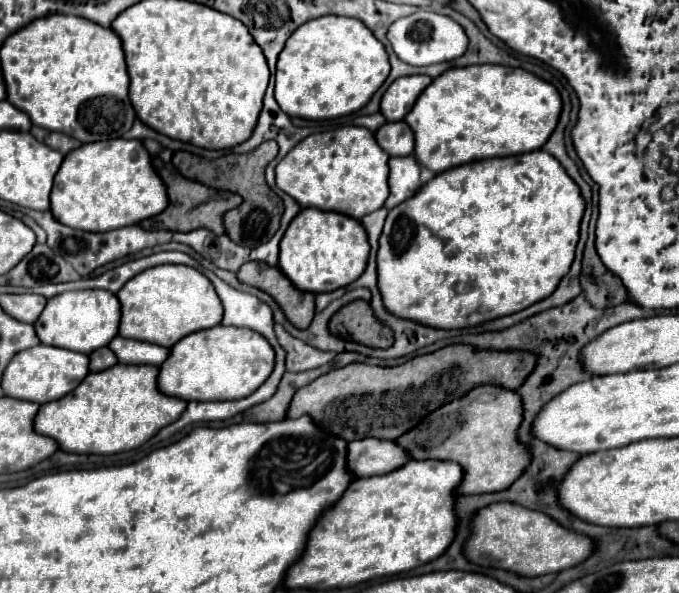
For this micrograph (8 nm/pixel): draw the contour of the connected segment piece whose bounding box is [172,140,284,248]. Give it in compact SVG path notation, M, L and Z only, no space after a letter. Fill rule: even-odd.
M270 140L270 142L264 142L262 146L258 146L258 150L252 150L250 154L224 154L216 160L206 160L206 158L180 150L180 152L174 152L172 164L184 178L202 182L204 186L210 186L210 188L236 192L242 196L244 204L240 204L238 208L228 210L224 214L226 236L232 238L232 242L238 242L248 248L256 248L262 242L268 242L274 236L274 232L280 228L280 216L284 210L282 200L268 188L268 184L264 180L264 168L276 154L278 154L278 144L274 140Z

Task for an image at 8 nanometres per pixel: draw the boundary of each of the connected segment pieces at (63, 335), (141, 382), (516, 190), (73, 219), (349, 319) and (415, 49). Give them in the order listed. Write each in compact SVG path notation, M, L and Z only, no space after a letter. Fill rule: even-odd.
M72 290L50 298L44 312L38 316L34 328L42 344L90 354L96 348L110 344L110 338L118 334L118 322L120 322L120 302L116 294L108 290Z
M116 364L102 372L90 372L78 388L66 398L42 404L34 430L42 436L50 436L58 442L62 452L74 454L118 454L142 446L160 428L180 418L186 402L162 394L156 388L156 366Z
M534 150L534 152L506 156L506 158L488 158L482 162L464 164L464 166L446 170L442 174L436 174L428 184L422 186L422 190L418 190L418 194L414 194L414 198L408 198L406 202L394 206L388 212L384 230L380 234L380 248L376 254L378 290L382 290L382 302L386 302L386 310L390 310L390 314L398 314L398 318L410 318L412 322L422 322L422 326L442 328L442 330L478 326L488 320L520 312L540 302L542 298L550 296L556 290L562 276L570 270L570 264L574 260L576 242L578 242L582 214L584 214L584 200L580 196L580 188L566 174L562 164L544 150Z
M106 140L82 144L64 156L50 192L50 212L58 222L86 232L108 232L138 224L168 206L166 186L152 168L148 150L138 140Z
M354 300L342 306L328 324L330 332L342 340L366 344L370 348L388 348L394 344L392 330L380 324L364 300Z
M418 10L406 18L398 18L390 26L386 38L392 44L392 50L396 52L396 56L402 62L408 62L410 66L430 66L438 62L456 60L466 52L466 46L468 46L468 36L464 34L458 22L454 22L448 16L426 12L426 10Z

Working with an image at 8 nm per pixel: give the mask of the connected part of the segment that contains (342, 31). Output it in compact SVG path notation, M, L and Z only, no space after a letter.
M322 16L304 22L288 40L276 66L276 102L288 116L332 120L366 106L390 72L388 54L356 18Z

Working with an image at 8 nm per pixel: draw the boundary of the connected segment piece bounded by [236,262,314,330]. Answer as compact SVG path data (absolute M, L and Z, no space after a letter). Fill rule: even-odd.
M246 262L236 276L242 284L254 286L270 294L282 308L284 316L296 328L304 330L306 326L310 326L314 318L314 294L296 290L278 268L270 268L262 262Z

